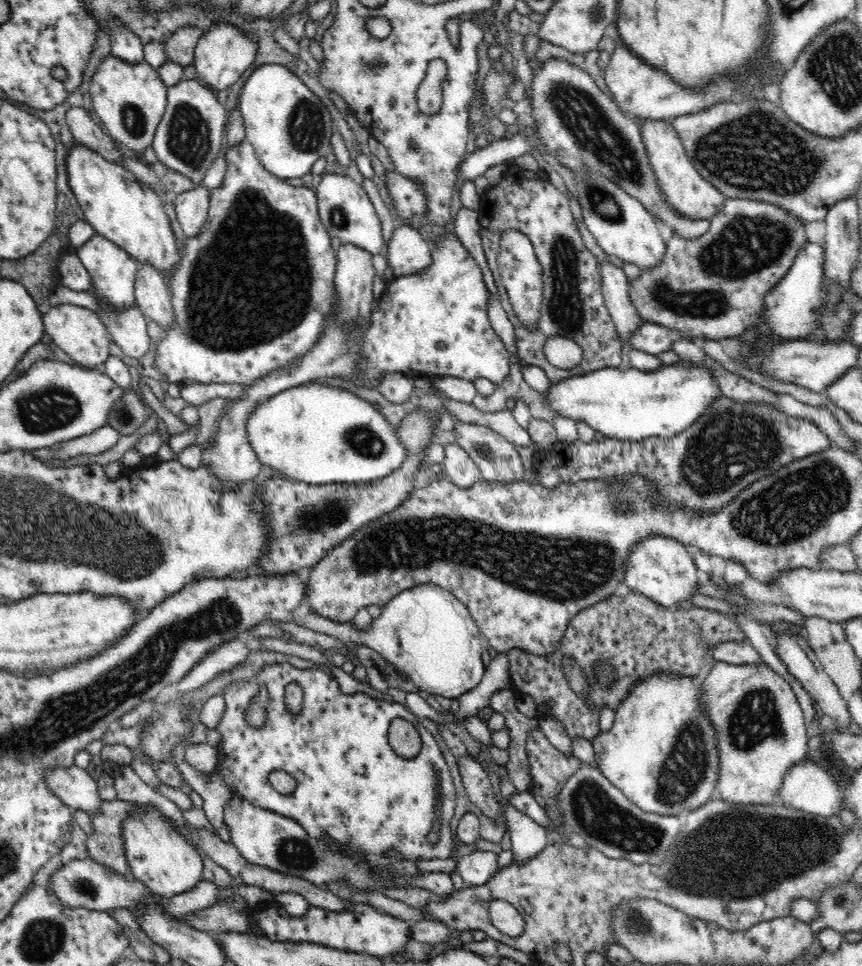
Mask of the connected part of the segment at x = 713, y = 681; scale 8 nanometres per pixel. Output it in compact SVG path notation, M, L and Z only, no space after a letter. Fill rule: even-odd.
M717 661L716 665L710 672L709 676L704 680L701 686L704 694L702 694L702 703L706 707L706 711L710 714L710 720L712 724L716 726L716 732L718 732L718 748L720 748L720 771L719 780L716 783L716 795L723 798L726 802L735 802L735 804L762 804L770 805L777 803L776 790L780 790L780 782L782 782L782 776L788 771L790 766L804 761L809 756L809 736L807 734L807 725L805 722L804 714L798 703L798 699L790 683L775 670L772 670L764 662L758 662L758 664L746 664L746 665L733 665L726 662Z

